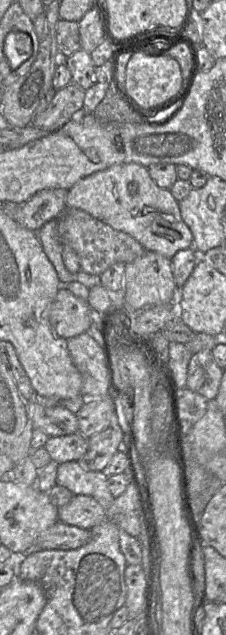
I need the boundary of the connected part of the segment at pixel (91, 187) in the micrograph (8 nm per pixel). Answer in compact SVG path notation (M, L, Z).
M138 163L115 164L82 178L68 190L66 208L83 210L113 229L129 234L146 251L169 259L179 250L193 247L193 235L181 217L178 201L170 189L163 189L153 181L147 167Z

